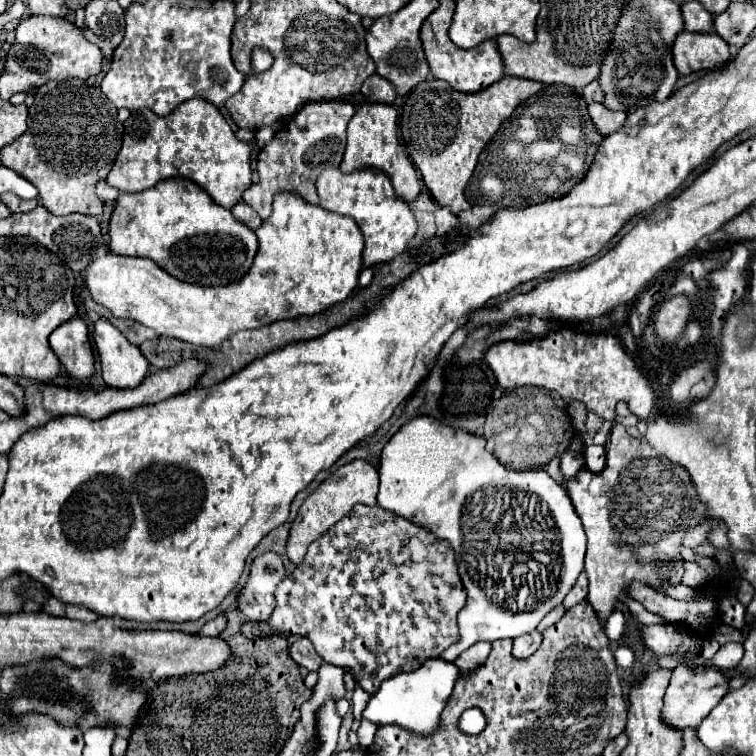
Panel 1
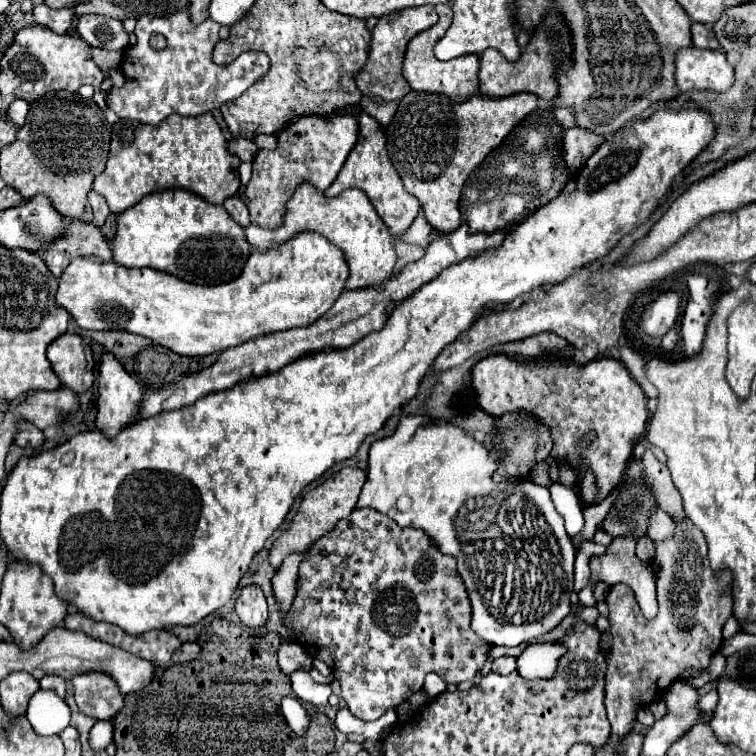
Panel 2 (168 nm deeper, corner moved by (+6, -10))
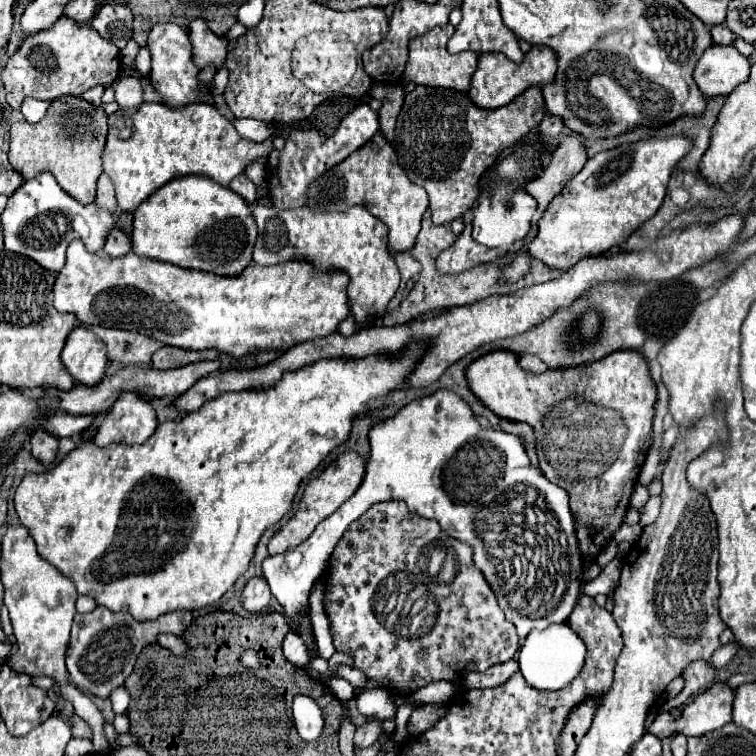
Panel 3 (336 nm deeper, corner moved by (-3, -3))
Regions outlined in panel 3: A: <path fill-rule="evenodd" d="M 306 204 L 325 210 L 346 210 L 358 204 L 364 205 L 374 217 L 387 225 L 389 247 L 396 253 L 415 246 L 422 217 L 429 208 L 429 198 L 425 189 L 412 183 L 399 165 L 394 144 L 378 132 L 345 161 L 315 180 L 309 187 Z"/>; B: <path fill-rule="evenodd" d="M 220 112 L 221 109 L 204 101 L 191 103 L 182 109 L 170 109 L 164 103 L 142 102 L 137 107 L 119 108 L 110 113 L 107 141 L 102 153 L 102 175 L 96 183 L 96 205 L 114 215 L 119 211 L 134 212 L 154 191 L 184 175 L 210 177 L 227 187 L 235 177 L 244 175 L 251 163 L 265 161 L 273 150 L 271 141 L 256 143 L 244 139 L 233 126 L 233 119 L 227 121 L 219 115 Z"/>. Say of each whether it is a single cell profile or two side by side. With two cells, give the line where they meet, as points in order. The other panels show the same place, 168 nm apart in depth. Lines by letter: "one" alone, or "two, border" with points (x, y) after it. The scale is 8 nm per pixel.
A: one
B: two, border (102, 174), (104, 173), (112, 182), (119, 210)

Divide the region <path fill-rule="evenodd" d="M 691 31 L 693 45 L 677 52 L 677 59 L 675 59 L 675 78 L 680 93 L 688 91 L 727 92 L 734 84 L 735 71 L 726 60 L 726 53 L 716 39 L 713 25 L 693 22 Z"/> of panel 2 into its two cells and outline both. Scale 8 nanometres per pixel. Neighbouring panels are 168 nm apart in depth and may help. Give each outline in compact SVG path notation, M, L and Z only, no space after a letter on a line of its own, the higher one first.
M693 22L691 26L692 31L692 44L695 48L709 49L709 50L722 50L721 45L716 39L713 30L713 25L699 24Z
M693 45L681 49L677 52L677 59L675 59L675 78L680 93L688 91L727 92L734 84L735 71L726 59L726 53L723 50L699 49Z

